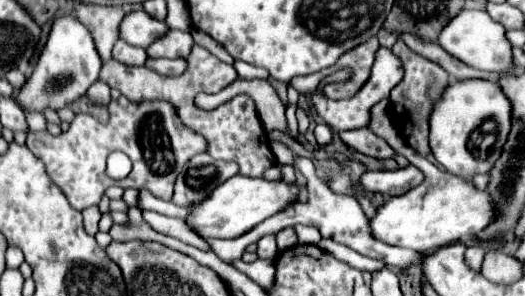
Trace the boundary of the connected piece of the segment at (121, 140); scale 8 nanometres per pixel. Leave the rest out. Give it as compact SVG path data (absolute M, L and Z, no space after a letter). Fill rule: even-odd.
M119 97L117 101L109 103L109 123L107 125L101 125L95 117L91 117L87 113L79 113L79 115L75 115L69 131L65 131L65 133L61 133L57 137L53 137L47 131L43 131L43 133L29 131L27 133L27 149L37 159L41 159L45 163L47 175L51 175L51 181L55 185L59 185L59 189L63 189L63 195L67 197L71 207L75 207L77 211L83 211L83 209L87 209L91 205L97 205L101 201L105 189L111 187L111 185L119 185L119 187L121 185L139 185L139 187L133 187L133 189L147 189L155 197L169 201L171 195L173 195L173 183L175 183L177 173L183 171L185 163L193 155L203 153L205 147L207 147L207 141L201 135L197 135L191 129L187 129L181 123L177 111L167 101L131 103L125 97ZM111 151L123 151L133 161L133 169L131 169L131 173L123 181L115 181L115 179L107 177L107 173L105 173L105 159L107 159L107 155Z

